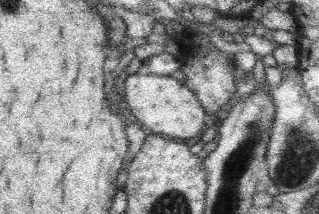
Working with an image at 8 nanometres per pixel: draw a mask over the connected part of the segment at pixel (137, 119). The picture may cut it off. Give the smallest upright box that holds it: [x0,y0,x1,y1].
[122,71,206,141]

